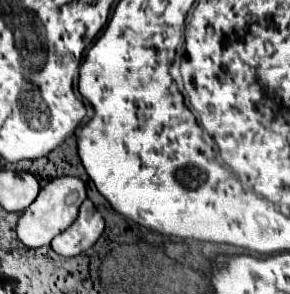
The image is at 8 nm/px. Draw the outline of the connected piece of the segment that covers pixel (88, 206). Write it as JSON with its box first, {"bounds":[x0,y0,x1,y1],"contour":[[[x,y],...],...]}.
{"bounds":[51,199,103,257],"contour":[[[85,199],[75,223],[67,231],[59,233],[51,241],[51,247],[55,253],[63,257],[73,257],[87,251],[99,239],[101,233],[103,233],[103,217],[93,207],[93,203]]]}

